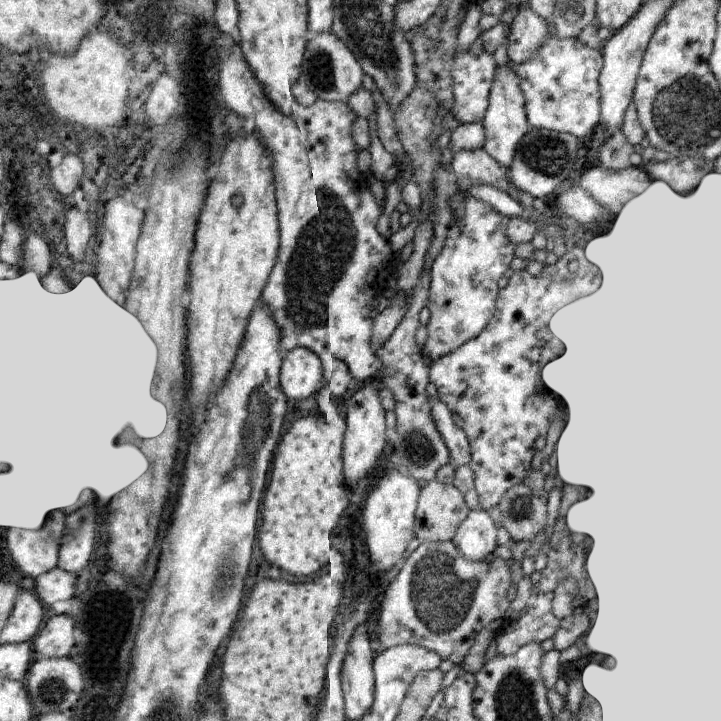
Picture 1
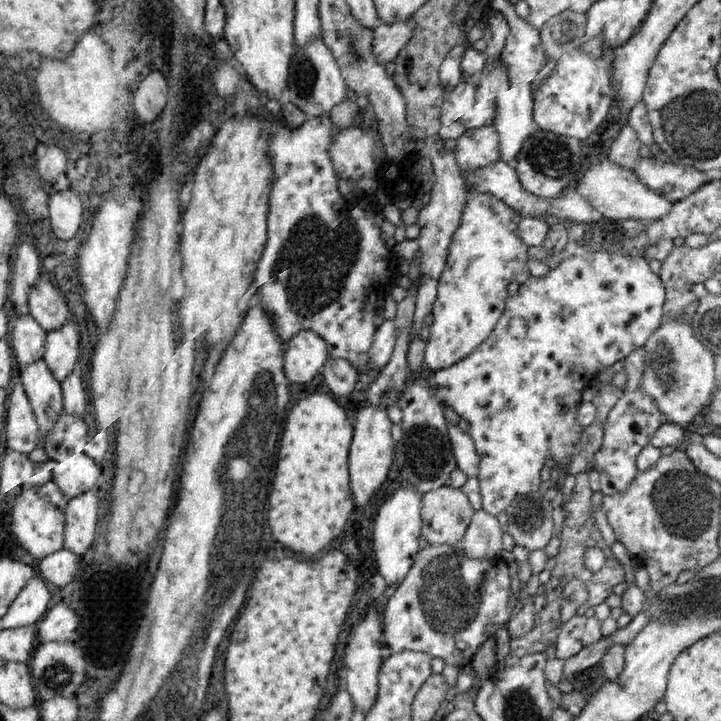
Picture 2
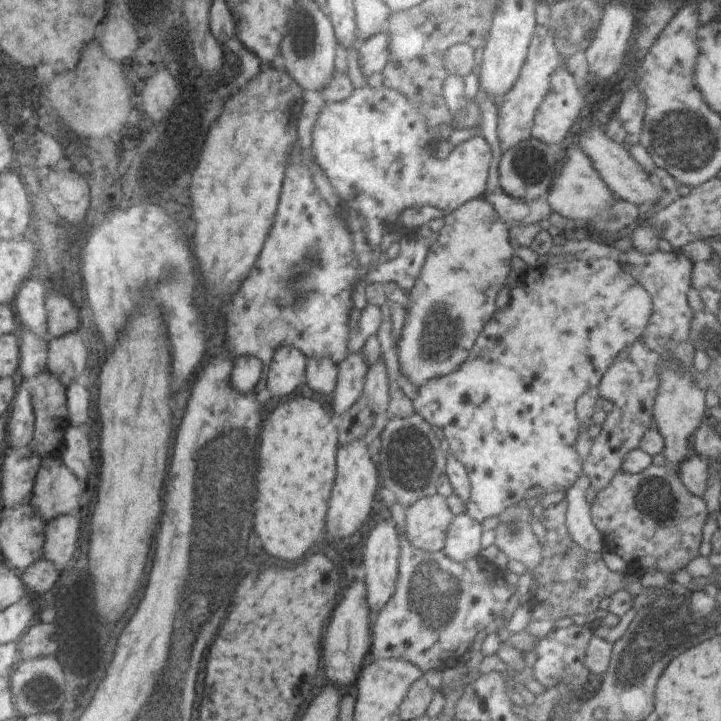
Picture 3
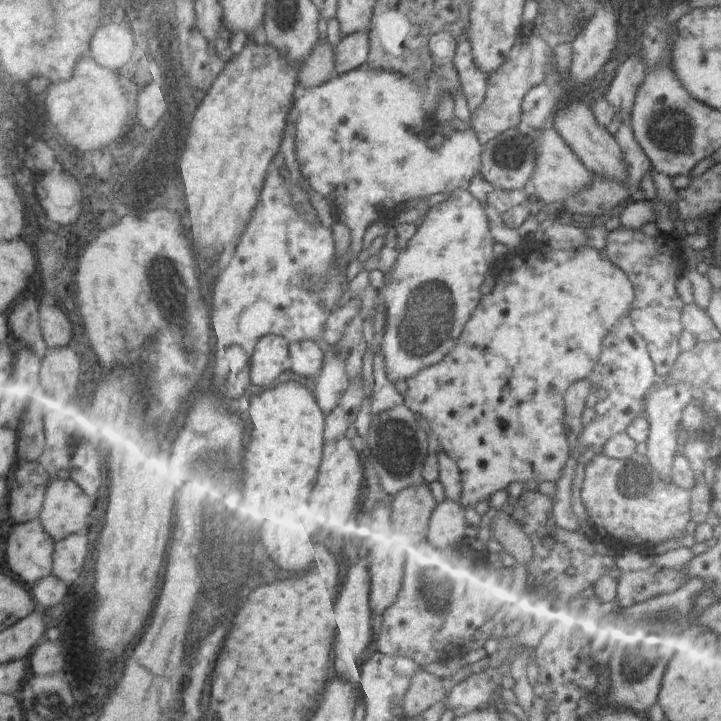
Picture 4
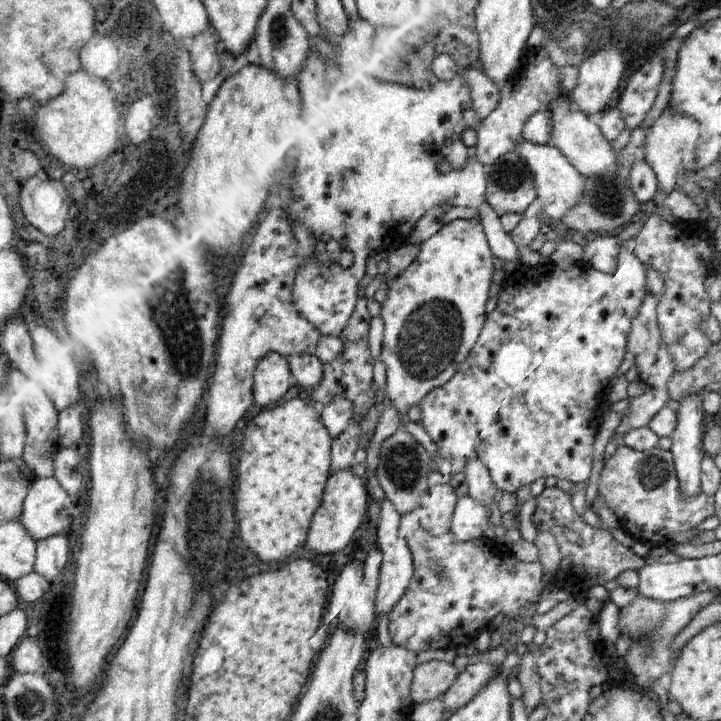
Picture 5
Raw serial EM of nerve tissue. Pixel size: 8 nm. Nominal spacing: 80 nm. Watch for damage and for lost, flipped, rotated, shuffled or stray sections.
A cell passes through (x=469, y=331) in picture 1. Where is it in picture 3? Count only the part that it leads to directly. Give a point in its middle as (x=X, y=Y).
(x=455, y=297)

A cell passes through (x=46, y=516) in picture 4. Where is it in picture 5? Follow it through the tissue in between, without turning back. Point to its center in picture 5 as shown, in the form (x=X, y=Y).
(x=42, y=516)

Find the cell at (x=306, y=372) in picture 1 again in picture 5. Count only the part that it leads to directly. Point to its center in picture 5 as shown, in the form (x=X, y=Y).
(x=272, y=378)

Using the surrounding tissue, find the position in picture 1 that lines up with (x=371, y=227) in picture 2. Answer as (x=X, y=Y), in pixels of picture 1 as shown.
(x=360, y=222)

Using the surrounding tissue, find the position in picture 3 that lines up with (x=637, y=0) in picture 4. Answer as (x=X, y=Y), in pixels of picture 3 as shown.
(x=649, y=12)

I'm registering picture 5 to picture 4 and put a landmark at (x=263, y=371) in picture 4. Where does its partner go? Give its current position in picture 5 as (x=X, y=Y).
(x=272, y=391)

